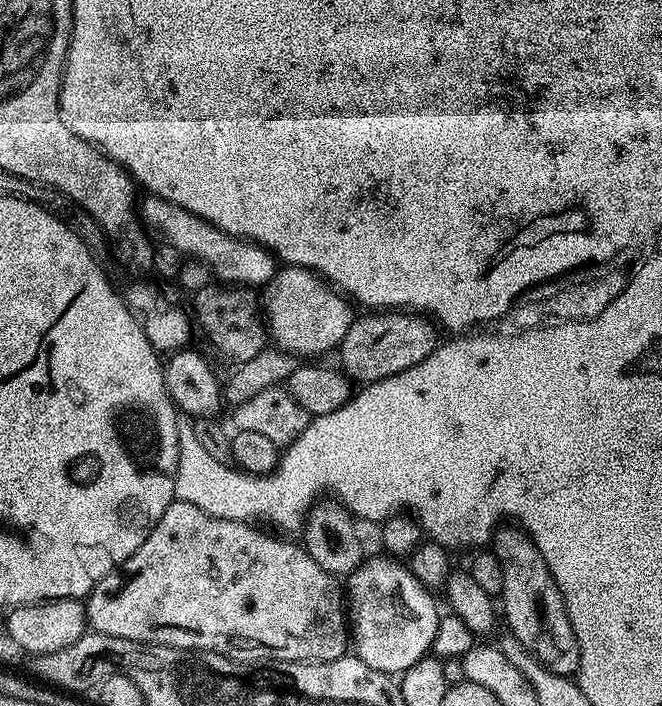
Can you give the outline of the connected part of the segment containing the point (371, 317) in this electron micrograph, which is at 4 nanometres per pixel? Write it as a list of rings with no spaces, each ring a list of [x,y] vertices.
[[[376,310],[360,315],[353,319],[338,349],[339,371],[357,385],[367,386],[382,378],[402,374],[402,370],[421,364],[438,347],[437,325],[423,314],[407,310]]]

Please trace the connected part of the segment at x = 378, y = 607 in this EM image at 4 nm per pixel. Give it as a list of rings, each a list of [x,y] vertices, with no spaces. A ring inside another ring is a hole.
[[[379,555],[365,559],[347,577],[350,636],[355,655],[366,666],[380,673],[398,676],[431,651],[442,614],[433,598],[435,595],[418,582],[405,563]]]

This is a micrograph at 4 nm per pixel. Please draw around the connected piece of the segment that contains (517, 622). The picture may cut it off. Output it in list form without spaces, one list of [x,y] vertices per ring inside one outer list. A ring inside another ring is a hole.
[[[504,526],[495,533],[494,551],[507,573],[502,593],[502,616],[508,619],[507,631],[520,639],[546,670],[567,677],[579,673],[582,665],[578,638],[570,626],[570,614],[566,610],[562,590],[558,590],[558,582],[554,582],[554,574],[550,574],[550,566],[546,566],[538,546],[534,546],[527,531],[516,526]]]

